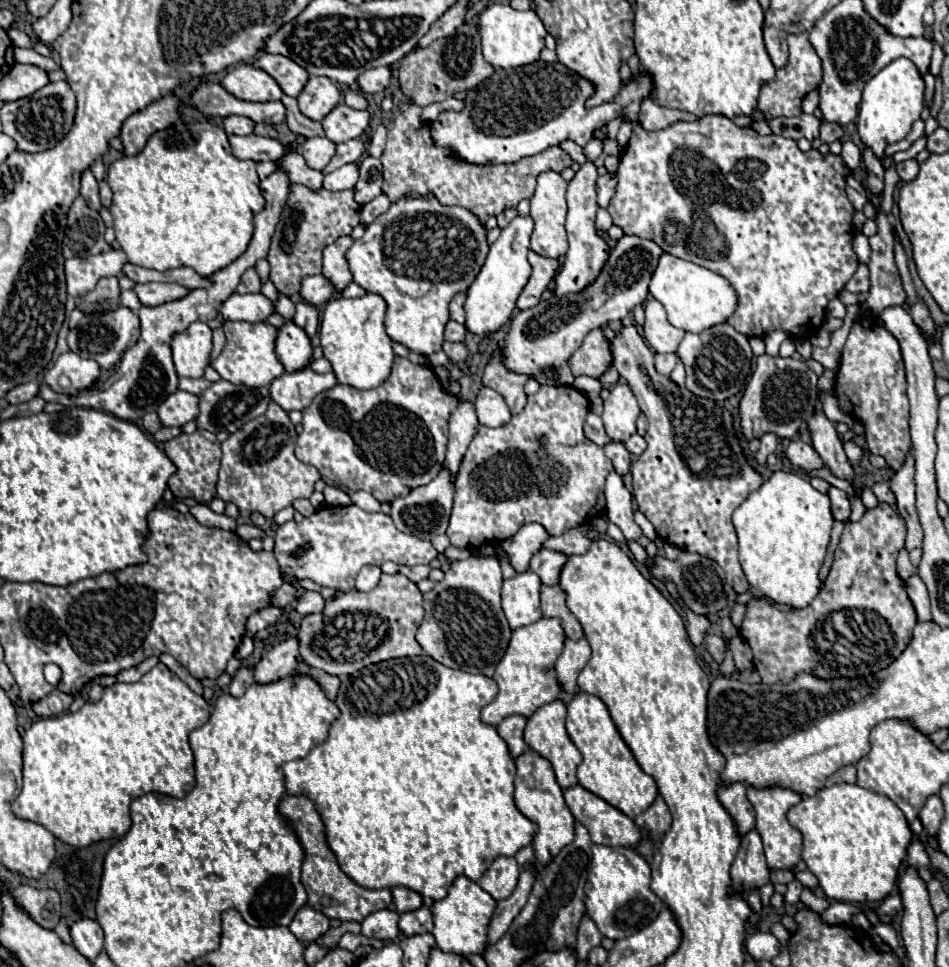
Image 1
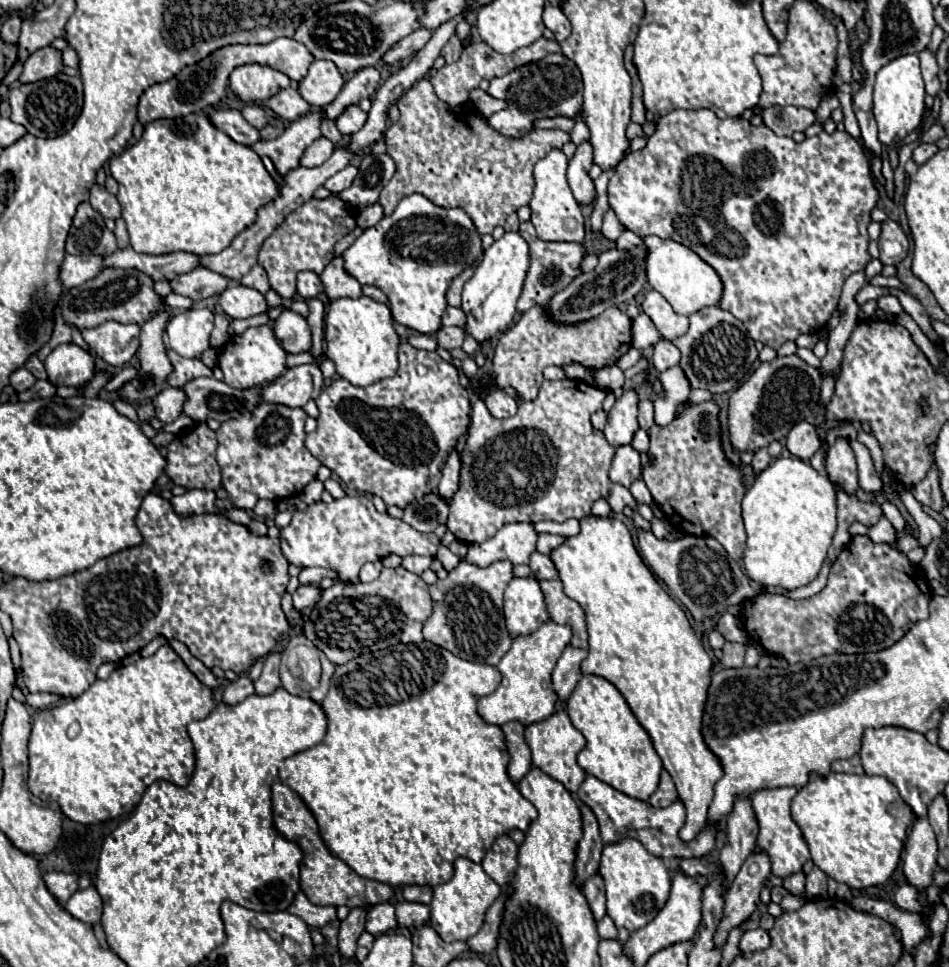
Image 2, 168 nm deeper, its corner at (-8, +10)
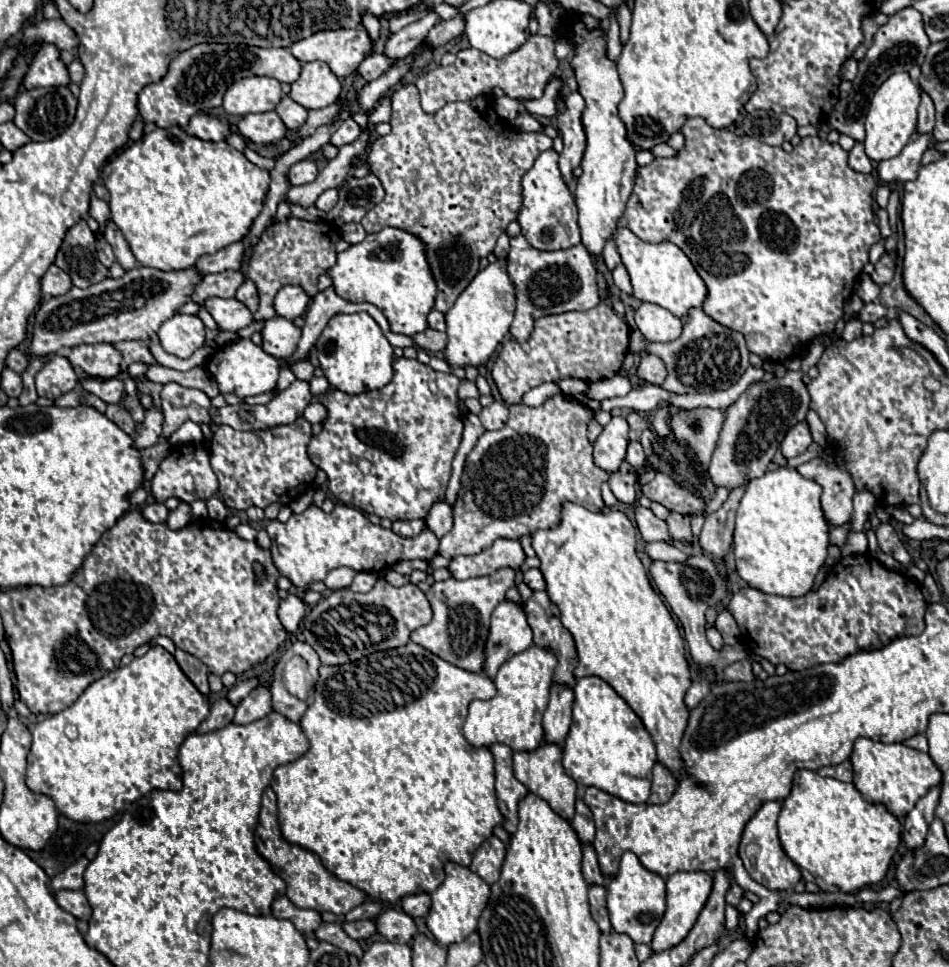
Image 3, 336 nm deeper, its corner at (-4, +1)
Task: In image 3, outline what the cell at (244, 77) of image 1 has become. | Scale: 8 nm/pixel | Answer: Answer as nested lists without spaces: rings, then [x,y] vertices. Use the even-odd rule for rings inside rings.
[[[244,77],[224,93],[224,111],[230,115],[248,115],[274,111],[282,99],[280,83],[272,77]]]

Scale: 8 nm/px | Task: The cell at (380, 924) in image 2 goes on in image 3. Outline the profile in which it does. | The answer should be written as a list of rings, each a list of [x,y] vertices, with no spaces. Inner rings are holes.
[[[370,919],[368,921],[356,921],[356,923],[342,923],[342,927],[352,939],[368,939],[368,937],[378,933],[376,923]]]

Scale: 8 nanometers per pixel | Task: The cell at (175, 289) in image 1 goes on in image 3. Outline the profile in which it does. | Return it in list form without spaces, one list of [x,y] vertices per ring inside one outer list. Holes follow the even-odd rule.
[[[224,271],[224,273],[216,273],[216,275],[206,275],[206,277],[202,277],[200,283],[196,283],[196,287],[192,291],[192,301],[198,305],[204,305],[204,301],[210,297],[230,299],[230,297],[234,297],[234,293],[242,281],[244,281],[244,277],[240,277],[240,271]]]

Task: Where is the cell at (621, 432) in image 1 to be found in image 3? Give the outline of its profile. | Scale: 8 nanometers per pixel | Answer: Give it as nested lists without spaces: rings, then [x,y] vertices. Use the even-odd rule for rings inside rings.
[[[612,417],[600,437],[594,441],[594,461],[604,471],[618,469],[626,457],[628,445],[628,421],[624,417]]]

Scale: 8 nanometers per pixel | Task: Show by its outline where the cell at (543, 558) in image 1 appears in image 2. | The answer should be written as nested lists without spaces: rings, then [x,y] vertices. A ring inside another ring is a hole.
[[[534,552],[530,556],[530,568],[536,580],[558,580],[558,572],[550,560],[550,556],[544,556],[540,552]]]

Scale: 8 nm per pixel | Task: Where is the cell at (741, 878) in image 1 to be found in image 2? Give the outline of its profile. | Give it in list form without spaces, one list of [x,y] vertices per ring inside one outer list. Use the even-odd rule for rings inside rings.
[[[764,852],[750,854],[734,878],[728,894],[724,896],[724,912],[714,932],[716,948],[722,948],[732,928],[740,926],[756,910],[760,902],[760,890],[770,876],[770,860]]]

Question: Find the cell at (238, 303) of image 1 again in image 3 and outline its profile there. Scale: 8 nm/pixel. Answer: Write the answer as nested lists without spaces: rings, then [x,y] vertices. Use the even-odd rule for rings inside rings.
[[[212,297],[212,299],[206,301],[204,307],[210,311],[214,321],[218,323],[218,327],[224,329],[224,331],[234,331],[236,333],[236,331],[240,331],[242,327],[246,327],[254,321],[252,311],[234,297],[232,299]]]

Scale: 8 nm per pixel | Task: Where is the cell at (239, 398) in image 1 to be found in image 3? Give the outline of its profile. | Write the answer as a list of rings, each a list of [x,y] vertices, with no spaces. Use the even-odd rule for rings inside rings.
[[[166,383],[162,393],[162,413],[164,413],[164,433],[170,437],[184,421],[194,421],[198,425],[212,425],[212,403],[210,397],[200,389],[188,389],[178,383]]]

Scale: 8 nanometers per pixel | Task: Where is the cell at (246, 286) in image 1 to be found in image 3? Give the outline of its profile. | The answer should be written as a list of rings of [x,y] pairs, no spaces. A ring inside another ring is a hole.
[[[246,279],[246,281],[238,287],[238,291],[236,291],[236,299],[242,301],[252,313],[258,309],[260,301],[258,301],[258,291],[256,291],[256,285],[254,285],[252,279]]]

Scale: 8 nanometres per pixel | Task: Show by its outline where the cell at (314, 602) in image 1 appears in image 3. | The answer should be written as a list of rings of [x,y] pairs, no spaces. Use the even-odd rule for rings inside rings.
[[[288,595],[286,599],[280,601],[278,617],[280,617],[280,621],[282,621],[286,631],[296,633],[300,621],[304,619],[304,613],[306,613],[306,605],[298,595]]]

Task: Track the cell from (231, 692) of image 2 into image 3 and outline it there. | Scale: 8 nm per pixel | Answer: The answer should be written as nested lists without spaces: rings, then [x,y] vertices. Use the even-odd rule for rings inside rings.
[[[226,697],[218,699],[212,707],[210,707],[210,715],[206,717],[206,721],[200,723],[200,727],[196,729],[196,733],[208,733],[212,729],[220,729],[228,723],[232,723],[236,713],[236,705],[232,705]]]

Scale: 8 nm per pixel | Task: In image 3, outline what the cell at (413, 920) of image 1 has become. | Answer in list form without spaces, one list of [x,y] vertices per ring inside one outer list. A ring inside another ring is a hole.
[[[388,909],[386,913],[382,913],[376,919],[378,925],[378,933],[382,937],[386,937],[388,941],[396,941],[396,943],[410,943],[412,937],[416,935],[416,923],[410,915],[406,915],[404,911],[396,911],[396,909]]]

